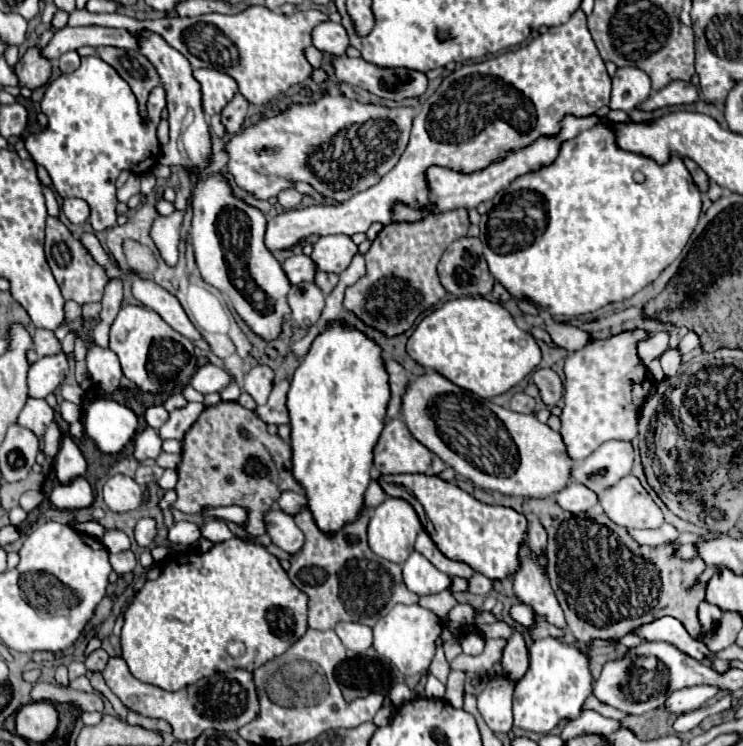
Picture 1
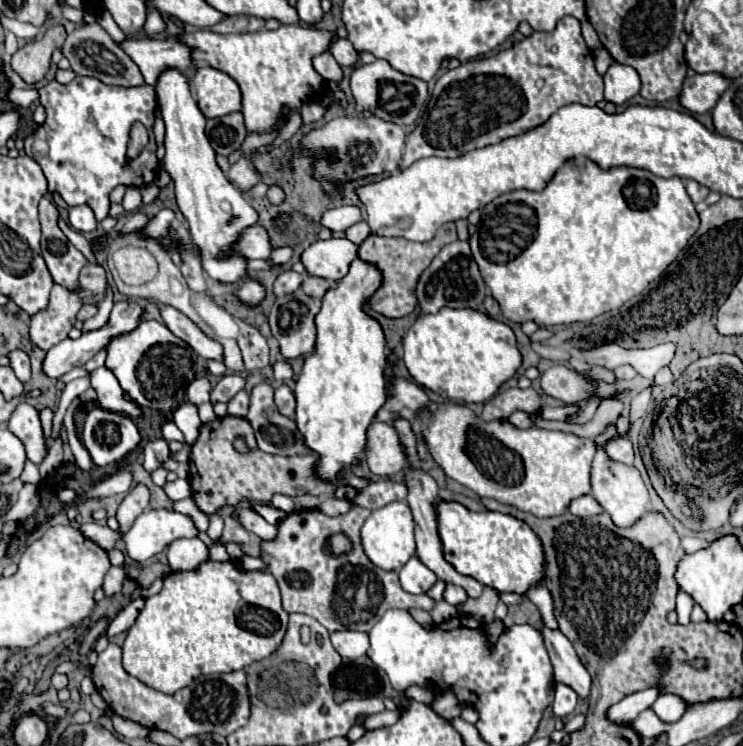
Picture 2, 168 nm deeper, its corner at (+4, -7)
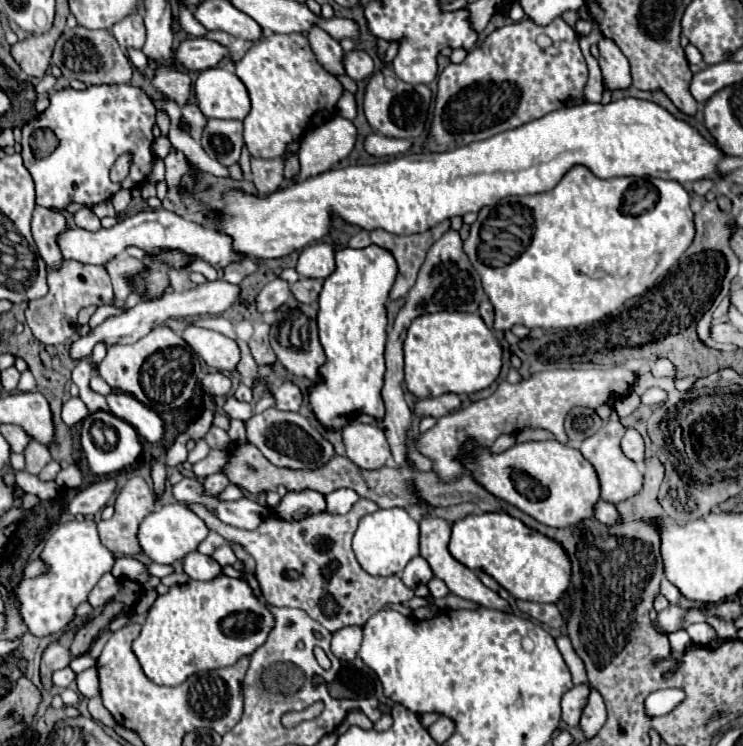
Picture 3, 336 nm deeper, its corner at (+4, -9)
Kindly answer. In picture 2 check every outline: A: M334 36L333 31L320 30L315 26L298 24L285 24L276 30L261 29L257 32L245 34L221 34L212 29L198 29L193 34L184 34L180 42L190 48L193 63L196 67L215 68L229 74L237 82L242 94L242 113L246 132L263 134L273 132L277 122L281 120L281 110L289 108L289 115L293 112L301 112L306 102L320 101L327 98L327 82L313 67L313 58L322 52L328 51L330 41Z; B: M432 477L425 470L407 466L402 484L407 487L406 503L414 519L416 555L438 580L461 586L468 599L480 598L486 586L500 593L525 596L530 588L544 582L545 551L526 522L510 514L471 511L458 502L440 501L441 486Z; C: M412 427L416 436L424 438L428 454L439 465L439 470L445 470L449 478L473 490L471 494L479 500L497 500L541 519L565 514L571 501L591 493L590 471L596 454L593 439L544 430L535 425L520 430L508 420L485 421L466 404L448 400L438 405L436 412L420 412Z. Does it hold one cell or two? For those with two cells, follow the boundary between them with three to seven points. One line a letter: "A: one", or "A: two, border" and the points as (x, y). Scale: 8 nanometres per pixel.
A: one
B: two, border (440, 501), (436, 505), (437, 531), (444, 557), (460, 573), (474, 577), (484, 586)
C: one

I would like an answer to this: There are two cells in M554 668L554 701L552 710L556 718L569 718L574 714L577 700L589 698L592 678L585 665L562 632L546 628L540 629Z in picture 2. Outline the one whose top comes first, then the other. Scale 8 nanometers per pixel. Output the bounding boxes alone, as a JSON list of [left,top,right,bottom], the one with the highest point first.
[[540,624,592,700],[552,683,577,718]]

